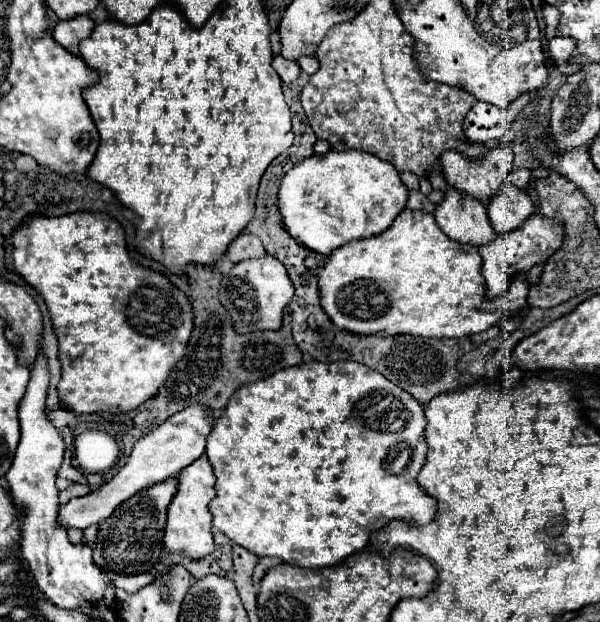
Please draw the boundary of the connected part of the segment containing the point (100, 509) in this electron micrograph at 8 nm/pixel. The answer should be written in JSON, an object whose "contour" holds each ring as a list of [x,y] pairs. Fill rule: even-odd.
{"contour":[[[191,405],[185,411],[171,415],[163,425],[153,429],[151,433],[143,435],[135,445],[127,459],[127,463],[117,471],[117,475],[101,485],[97,491],[91,491],[89,495],[75,497],[67,505],[61,507],[59,519],[65,527],[77,527],[85,529],[93,523],[103,523],[125,499],[133,497],[133,493],[157,485],[161,481],[173,479],[179,475],[187,465],[191,465],[195,459],[199,459],[205,451],[205,439],[211,433],[211,417],[209,411],[203,405]]]}

